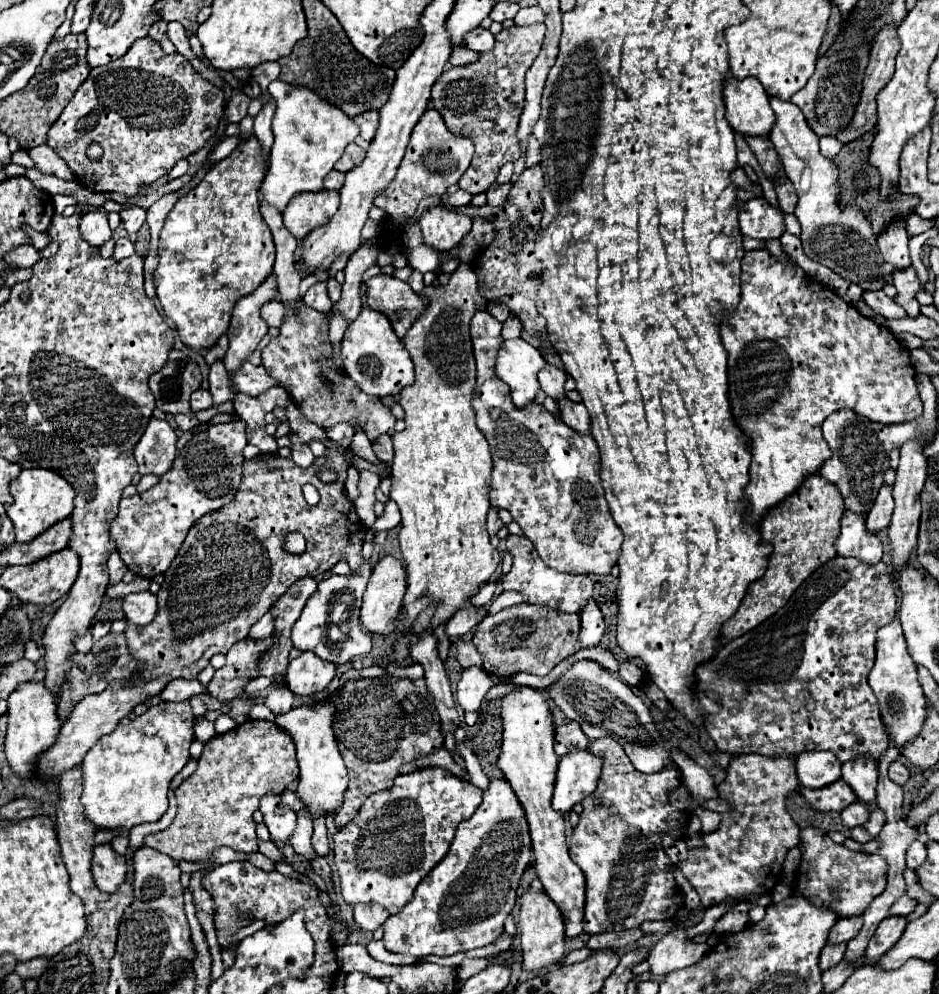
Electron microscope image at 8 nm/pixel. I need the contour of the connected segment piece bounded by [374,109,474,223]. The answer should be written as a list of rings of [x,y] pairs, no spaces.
[[[428,109],[412,131],[406,155],[398,167],[394,181],[390,181],[390,185],[374,199],[374,205],[382,207],[388,213],[388,221],[394,221],[394,223],[400,223],[412,217],[418,203],[424,197],[444,195],[446,189],[464,175],[464,171],[470,165],[472,153],[474,153],[472,141],[466,137],[452,135],[446,129],[440,113],[436,109]]]

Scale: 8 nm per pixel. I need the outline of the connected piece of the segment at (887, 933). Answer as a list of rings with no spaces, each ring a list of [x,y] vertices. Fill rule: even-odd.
[[[886,917],[880,921],[874,937],[870,939],[866,947],[866,959],[868,961],[878,961],[900,937],[904,931],[904,917]]]

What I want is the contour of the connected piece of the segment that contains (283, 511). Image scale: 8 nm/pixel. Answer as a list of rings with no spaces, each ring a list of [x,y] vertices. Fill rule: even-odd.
[[[328,449],[326,457],[314,459],[314,465],[308,469],[300,469],[292,459],[282,459],[280,455],[258,455],[254,459],[244,461],[244,473],[240,489],[232,503],[216,509],[214,513],[204,515],[188,529],[186,541],[182,549],[178,549],[170,569],[164,573],[164,583],[158,591],[158,613],[150,625],[128,625],[124,631],[130,655],[136,659],[140,673],[128,681],[108,685],[102,693],[94,693],[82,699],[70,717],[64,721],[56,743],[44,751],[38,759],[38,773],[42,779],[60,775],[74,765],[78,765],[84,755],[92,749],[92,745],[112,733],[120,719],[124,719],[138,703],[144,703],[148,697],[158,695],[172,679],[196,679],[196,675],[208,665],[210,657],[216,653],[228,653],[228,649],[248,635],[248,629],[278,601],[278,597],[298,579],[316,577],[324,571],[332,569],[334,563],[346,559],[350,569],[362,565],[362,539],[366,527],[362,527],[352,503],[348,503],[344,493],[348,463],[342,453],[336,449]],[[320,469],[334,469],[336,481],[324,483],[320,479]],[[312,483],[320,493],[318,505],[308,505],[302,495],[302,485]],[[290,533],[302,533],[306,539],[306,551],[300,555],[288,553],[284,549],[284,539]]]

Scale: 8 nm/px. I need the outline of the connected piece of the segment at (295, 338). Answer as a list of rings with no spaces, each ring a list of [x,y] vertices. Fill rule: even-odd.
[[[306,303],[284,305],[284,311],[280,335],[264,347],[262,363],[270,377],[292,395],[300,413],[326,431],[338,423],[350,423],[354,429],[362,429],[368,439],[390,433],[396,423],[390,409],[384,407],[378,397],[360,391],[336,365],[336,353],[328,339],[328,315],[310,309]]]

